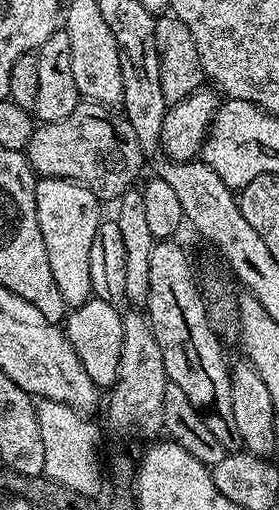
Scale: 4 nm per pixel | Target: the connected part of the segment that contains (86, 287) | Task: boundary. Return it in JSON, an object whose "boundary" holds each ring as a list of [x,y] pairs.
{"boundary":[[[72,180],[58,182],[58,238],[56,238],[56,256],[50,270],[54,273],[54,282],[62,290],[62,298],[69,309],[93,299],[92,279],[90,278],[90,246],[94,246],[94,234],[102,219],[101,201],[86,186]]]}

